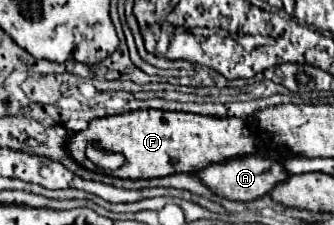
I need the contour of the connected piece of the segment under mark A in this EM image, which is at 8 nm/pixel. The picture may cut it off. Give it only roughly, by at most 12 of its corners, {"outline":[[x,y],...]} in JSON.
{"outline":[[262,156],[212,164],[198,176],[214,194],[262,198],[290,178]]}

